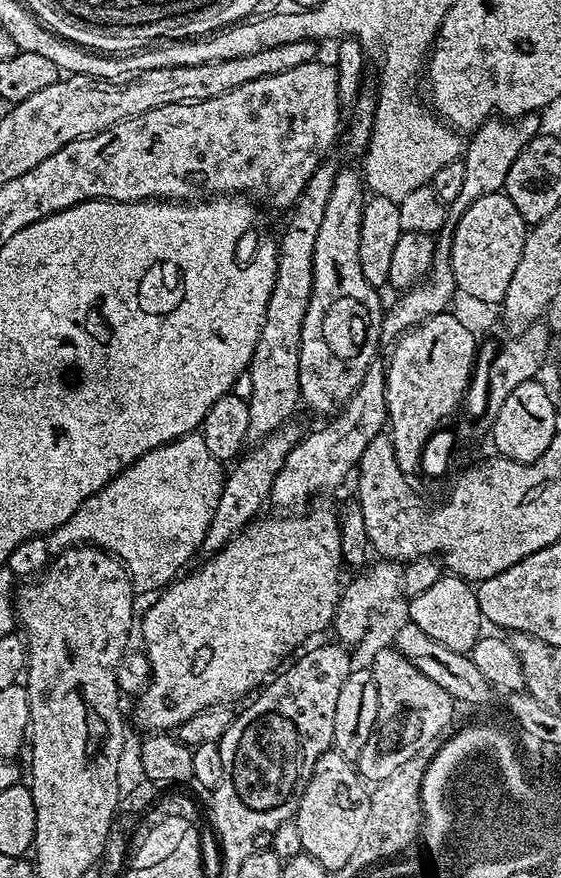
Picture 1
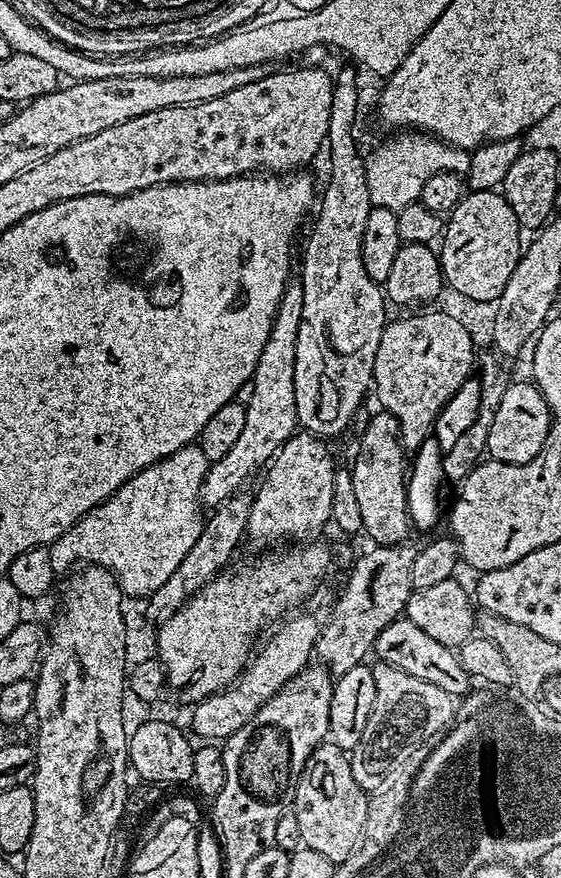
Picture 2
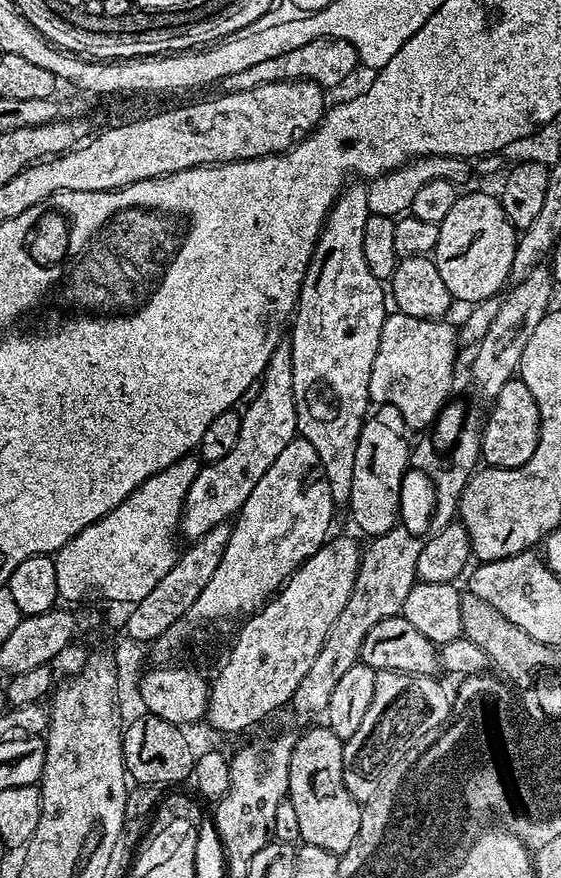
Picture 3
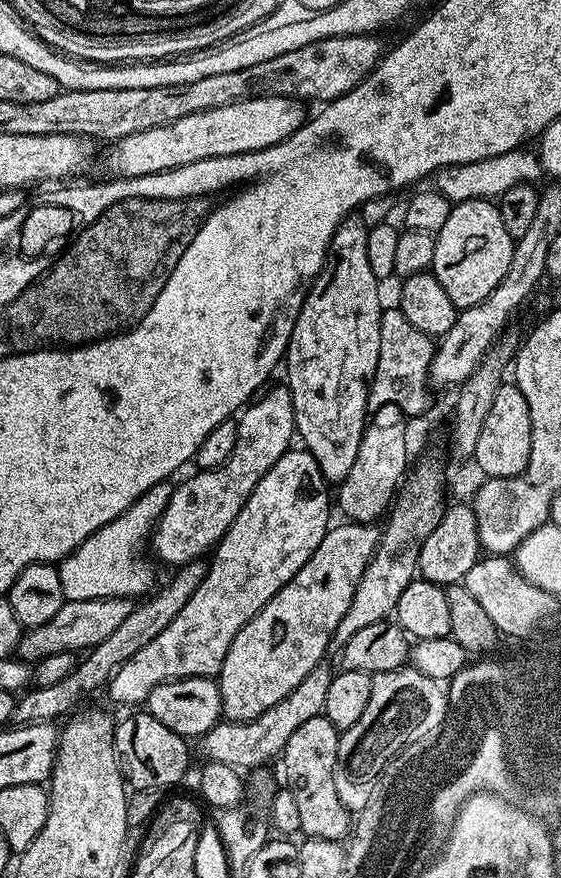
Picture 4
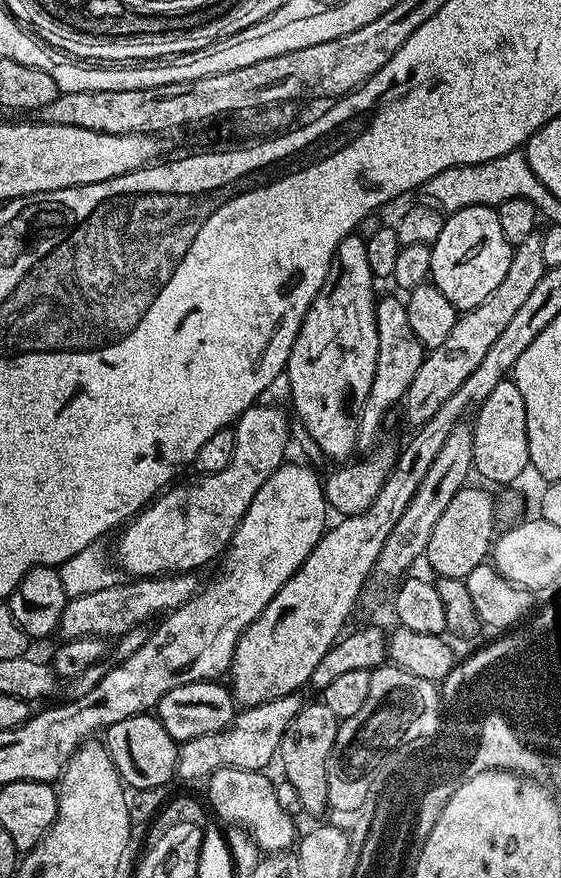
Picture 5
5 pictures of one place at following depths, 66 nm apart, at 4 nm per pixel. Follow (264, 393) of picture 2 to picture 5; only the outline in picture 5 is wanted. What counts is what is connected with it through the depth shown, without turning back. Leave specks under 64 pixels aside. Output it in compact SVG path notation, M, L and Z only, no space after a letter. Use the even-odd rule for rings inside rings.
M264 403L253 404L236 421L234 458L230 458L226 470L209 476L197 475L196 480L188 480L185 484L173 483L128 521L119 533L120 545L116 554L114 550L114 560L128 571L129 577L192 574L197 571L195 568L212 559L215 561L227 549L250 502L254 502L254 494L262 490L262 482L266 482L287 457L284 455L288 452L289 413Z

